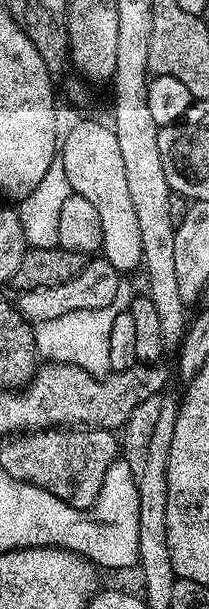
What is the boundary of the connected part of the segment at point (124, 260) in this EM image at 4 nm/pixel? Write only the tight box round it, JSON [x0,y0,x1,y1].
[60,122,143,272]

